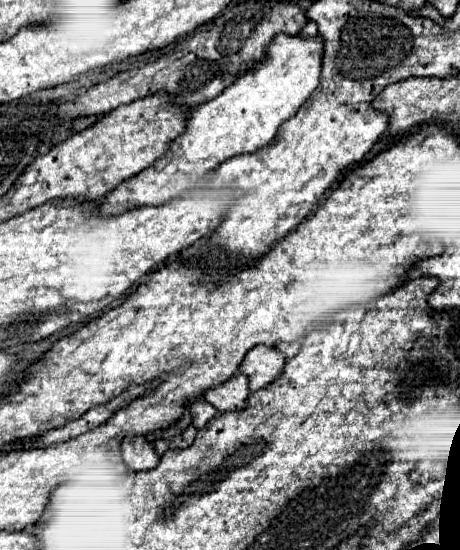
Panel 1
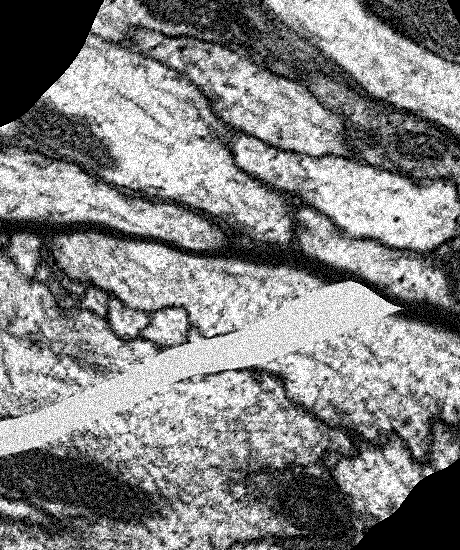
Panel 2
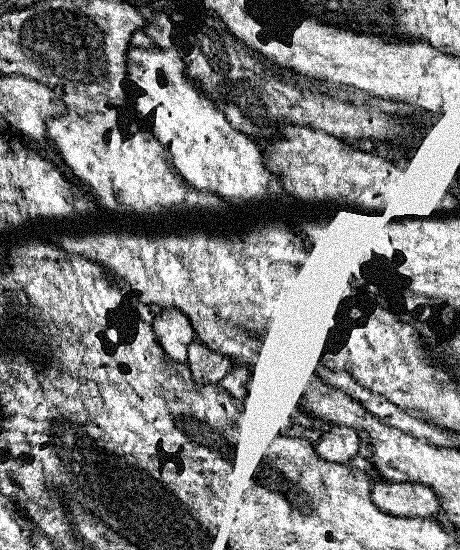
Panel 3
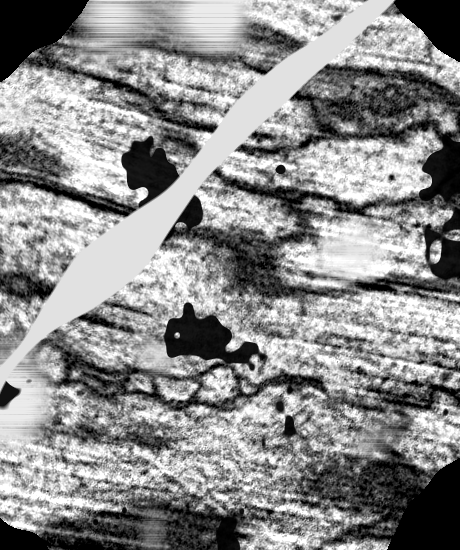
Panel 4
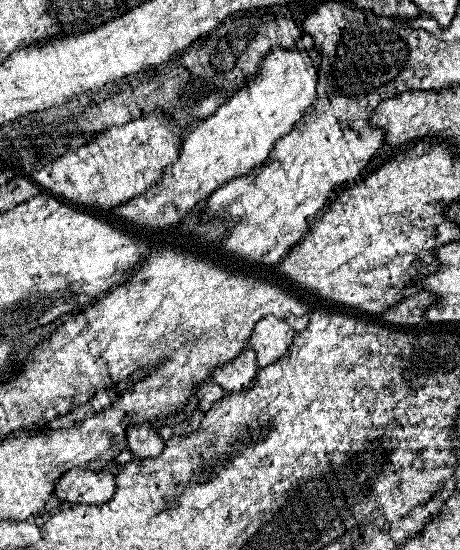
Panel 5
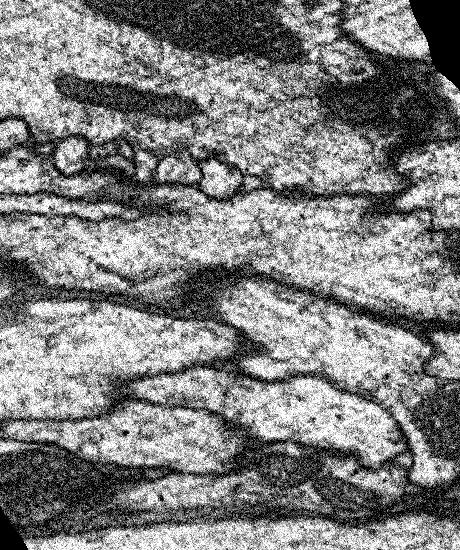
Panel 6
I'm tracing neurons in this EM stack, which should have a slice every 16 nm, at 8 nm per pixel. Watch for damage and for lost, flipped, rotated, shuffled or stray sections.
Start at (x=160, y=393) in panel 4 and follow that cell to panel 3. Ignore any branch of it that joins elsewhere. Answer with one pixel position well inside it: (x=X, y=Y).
(x=203, y=366)

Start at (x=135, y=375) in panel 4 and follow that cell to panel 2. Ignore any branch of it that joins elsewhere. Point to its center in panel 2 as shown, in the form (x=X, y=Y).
(x=97, y=301)

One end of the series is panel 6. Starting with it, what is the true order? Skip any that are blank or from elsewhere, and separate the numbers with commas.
6, 3, 1, 5, 4, 2

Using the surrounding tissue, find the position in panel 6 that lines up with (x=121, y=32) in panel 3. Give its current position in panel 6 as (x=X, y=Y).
(x=421, y=459)

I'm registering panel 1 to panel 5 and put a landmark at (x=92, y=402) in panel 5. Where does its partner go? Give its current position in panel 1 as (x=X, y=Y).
(x=87, y=418)

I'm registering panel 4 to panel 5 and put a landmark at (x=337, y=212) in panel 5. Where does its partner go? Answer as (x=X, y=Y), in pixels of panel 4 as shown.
(x=385, y=297)

